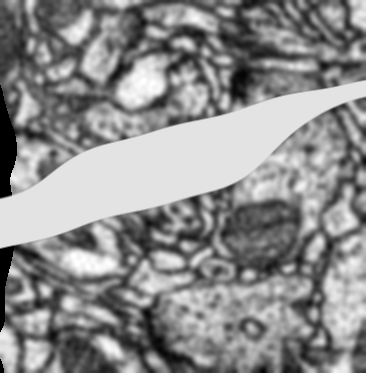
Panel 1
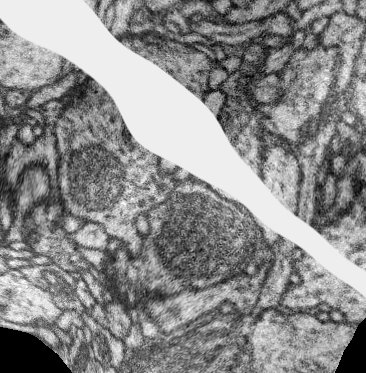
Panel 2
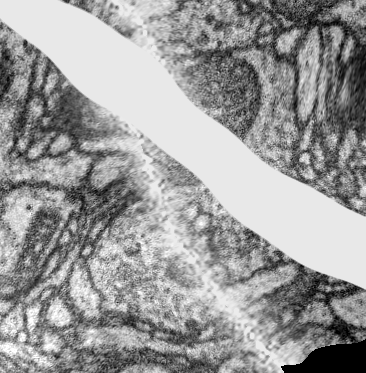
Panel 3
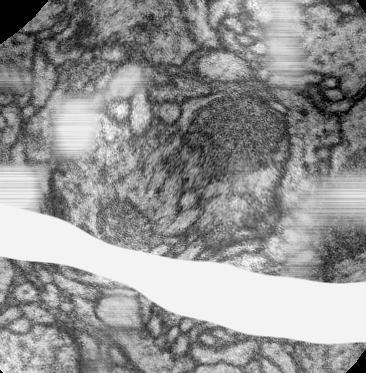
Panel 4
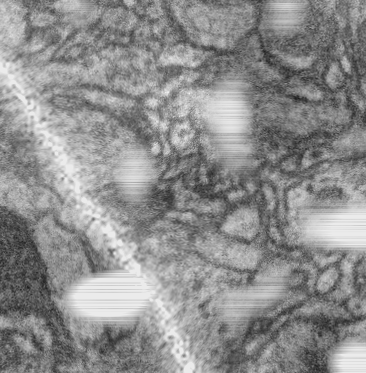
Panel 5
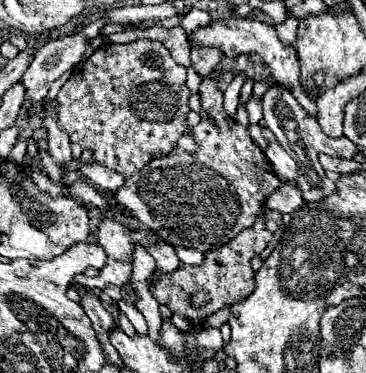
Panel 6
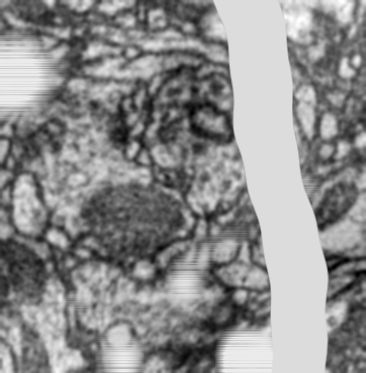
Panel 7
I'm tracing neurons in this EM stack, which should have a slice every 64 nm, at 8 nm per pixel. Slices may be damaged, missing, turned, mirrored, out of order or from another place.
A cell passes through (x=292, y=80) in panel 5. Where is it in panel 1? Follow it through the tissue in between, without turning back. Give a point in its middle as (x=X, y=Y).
(x=63, y=71)

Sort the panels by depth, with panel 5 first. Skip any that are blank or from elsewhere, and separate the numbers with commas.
5, 1, 7, 3, 6, 4, 2

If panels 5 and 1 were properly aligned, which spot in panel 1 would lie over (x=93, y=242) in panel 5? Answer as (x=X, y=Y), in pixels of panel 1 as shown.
(x=316, y=255)

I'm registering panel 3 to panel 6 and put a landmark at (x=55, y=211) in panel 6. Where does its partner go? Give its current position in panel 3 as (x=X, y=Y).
(x=59, y=219)

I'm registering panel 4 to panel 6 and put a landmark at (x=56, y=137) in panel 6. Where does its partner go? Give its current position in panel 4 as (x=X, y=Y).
(x=103, y=101)

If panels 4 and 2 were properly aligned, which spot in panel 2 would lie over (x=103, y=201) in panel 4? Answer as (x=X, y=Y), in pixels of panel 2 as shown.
(x=108, y=146)

